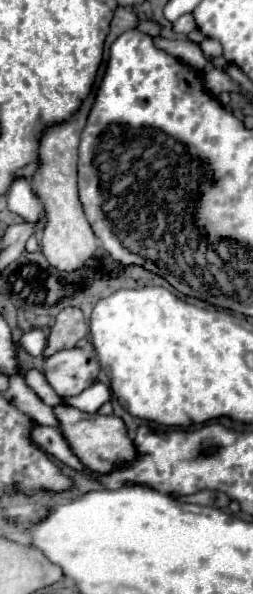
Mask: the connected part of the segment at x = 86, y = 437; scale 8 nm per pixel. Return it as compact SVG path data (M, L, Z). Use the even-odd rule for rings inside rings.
M64 404L54 406L52 410L54 410L56 418L58 418L58 430L62 432L62 436L70 444L72 452L90 470L96 470L100 474L106 474L106 472L118 468L120 464L130 462L132 458L136 458L134 444L128 438L126 428L124 428L124 424L122 424L122 420L118 416L114 416L114 414L102 416L98 412L86 414L86 412L80 412L80 410L76 410L72 406L64 406Z

